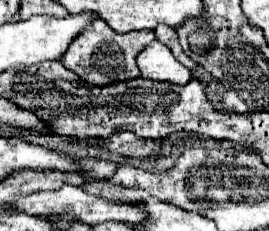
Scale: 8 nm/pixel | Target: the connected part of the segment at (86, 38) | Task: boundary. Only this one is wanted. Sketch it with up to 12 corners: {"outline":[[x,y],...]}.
{"outline":[[94,19],[60,59],[84,83],[140,77],[154,31],[116,33]]}

